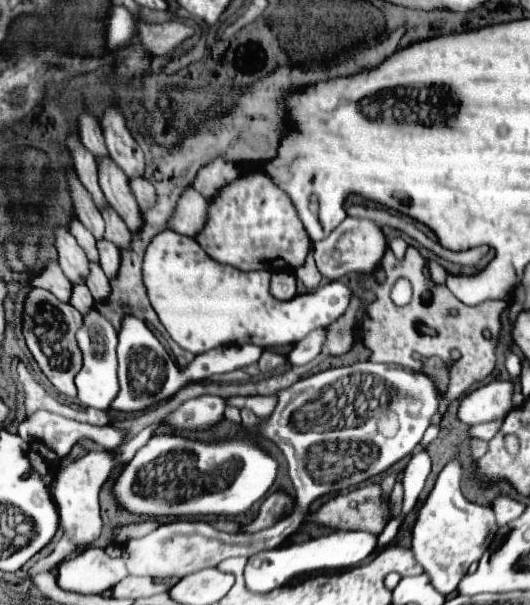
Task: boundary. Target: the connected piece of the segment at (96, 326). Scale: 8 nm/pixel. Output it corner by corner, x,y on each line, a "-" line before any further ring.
93,311
85,317
85,325
77,333
79,347
83,351
83,369
75,377
75,385
79,389
77,399
85,407
95,407
109,411
109,405
113,403
113,397
119,393
119,379
117,379
117,331
109,325
109,321
99,313

